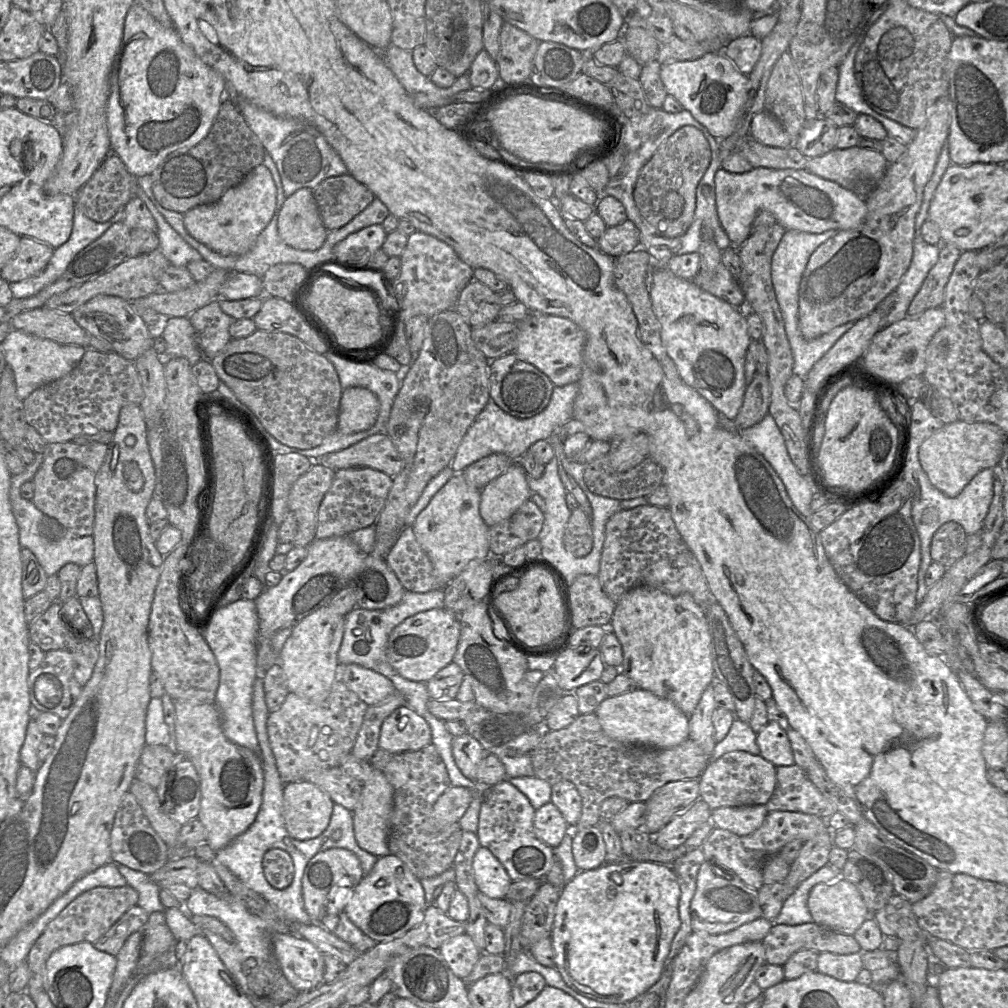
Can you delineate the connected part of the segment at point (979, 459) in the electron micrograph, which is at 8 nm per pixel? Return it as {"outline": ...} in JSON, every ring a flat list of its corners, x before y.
{"outline":[[958,420,945,424,919,448,919,460,930,482,949,497,957,497,982,470,997,468,1007,443,1007,435,987,422]]}

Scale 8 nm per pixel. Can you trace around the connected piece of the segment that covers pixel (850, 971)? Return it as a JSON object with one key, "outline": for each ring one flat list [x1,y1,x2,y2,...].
{"outline":[[862,951,851,954,821,952,817,957,817,971,835,979,852,982,863,968]]}

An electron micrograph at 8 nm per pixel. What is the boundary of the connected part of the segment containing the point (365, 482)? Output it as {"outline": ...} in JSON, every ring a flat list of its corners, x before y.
{"outline":[[372,468,336,470,331,487,318,508,315,539,346,536,358,529,374,525,391,485,391,476]]}

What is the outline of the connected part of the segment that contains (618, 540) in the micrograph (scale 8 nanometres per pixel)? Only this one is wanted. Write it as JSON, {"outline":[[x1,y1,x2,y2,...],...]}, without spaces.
{"outline":[[647,504,621,510,609,518,606,523,606,536,598,578,603,591,615,603,624,593,639,586,655,588,673,596,688,593,703,608,712,599,712,592,702,567,677,530,668,507]]}

